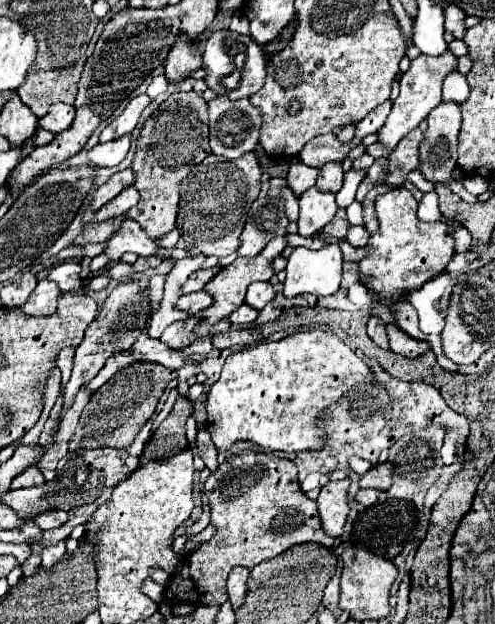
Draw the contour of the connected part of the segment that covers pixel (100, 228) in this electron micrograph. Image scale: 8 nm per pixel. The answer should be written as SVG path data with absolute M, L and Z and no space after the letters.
M123 215L123 217L117 217L117 219L103 221L103 223L93 223L93 221L91 221L91 223L85 225L83 233L75 239L75 243L77 243L77 245L83 245L83 243L101 243L101 241L107 241L109 237L113 237L113 235L119 231L121 223L127 221L127 219L129 219L129 217Z

